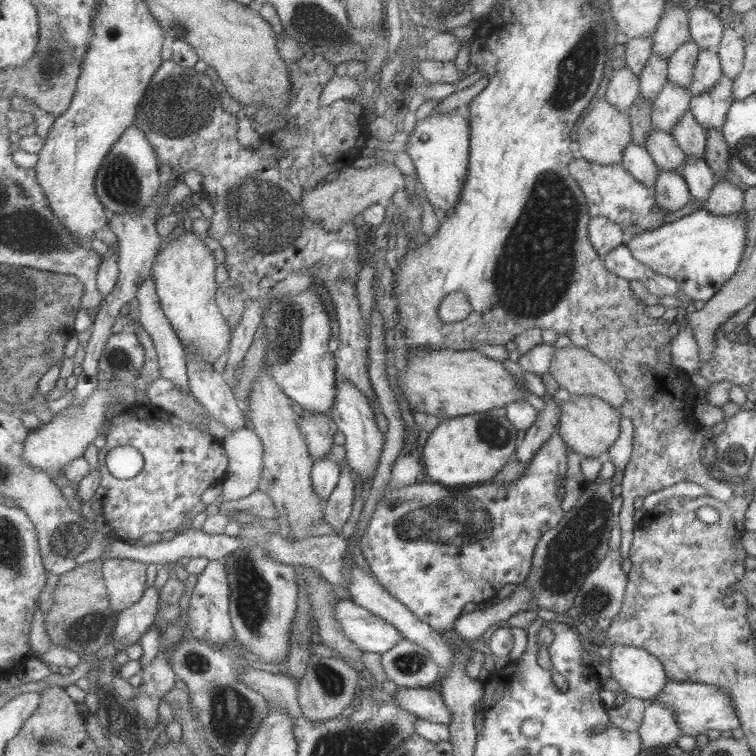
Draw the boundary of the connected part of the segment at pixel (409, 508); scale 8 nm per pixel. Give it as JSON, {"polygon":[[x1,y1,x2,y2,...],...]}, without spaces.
{"polygon":[[554,432,546,440,546,444,542,444,538,455,523,469,522,473,515,477,515,479,511,479,508,483,494,484,488,482,472,487,459,486,452,488,433,481,416,484,408,488,392,489,386,492,371,519,368,531,363,535,363,540,361,540,362,551,370,568,372,568,375,576,382,582,383,586,395,598,404,602,420,619,430,623,436,630,444,634,445,632,449,632,450,629,454,628,454,619,460,616,460,612,463,612,460,608,464,608,464,604,470,602,474,606,482,602,482,600,492,598,504,584,518,585,520,582,526,580,532,568,532,556,534,556,534,550,537,548,538,542,550,528,558,525,558,522,562,520,565,514,561,508,561,500,556,496,556,491,562,486,556,481,560,475,567,475,568,452,569,450,564,440,562,440,557,432]]}

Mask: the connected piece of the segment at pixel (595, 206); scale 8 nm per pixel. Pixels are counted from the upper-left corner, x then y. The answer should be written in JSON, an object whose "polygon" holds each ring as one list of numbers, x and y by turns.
{"polygon":[[576,157,572,159,568,168,587,198,591,217,606,217,608,220,616,222,622,226,622,230,627,232,628,238,632,237,630,234,632,228,634,229,633,236,636,236,636,234,642,234,648,230,656,230,664,224,664,216,667,212,658,208,656,204,655,187,646,187,646,185,636,181,623,163,602,165]]}

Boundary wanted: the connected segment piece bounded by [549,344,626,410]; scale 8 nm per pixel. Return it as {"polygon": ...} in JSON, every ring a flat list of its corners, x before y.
{"polygon":[[572,344,562,348,554,346,554,358,550,362,549,373,555,378,559,386,568,390,571,395,590,394,590,396,598,396,618,410,626,400,626,389,622,386,620,377,614,370,590,351]]}

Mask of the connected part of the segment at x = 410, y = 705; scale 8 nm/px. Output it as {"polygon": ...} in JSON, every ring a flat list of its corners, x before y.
{"polygon":[[398,686,393,696,396,697,402,709,408,709,420,715,422,719,448,725,454,722,454,713,448,707,439,687,404,688,404,686]]}

